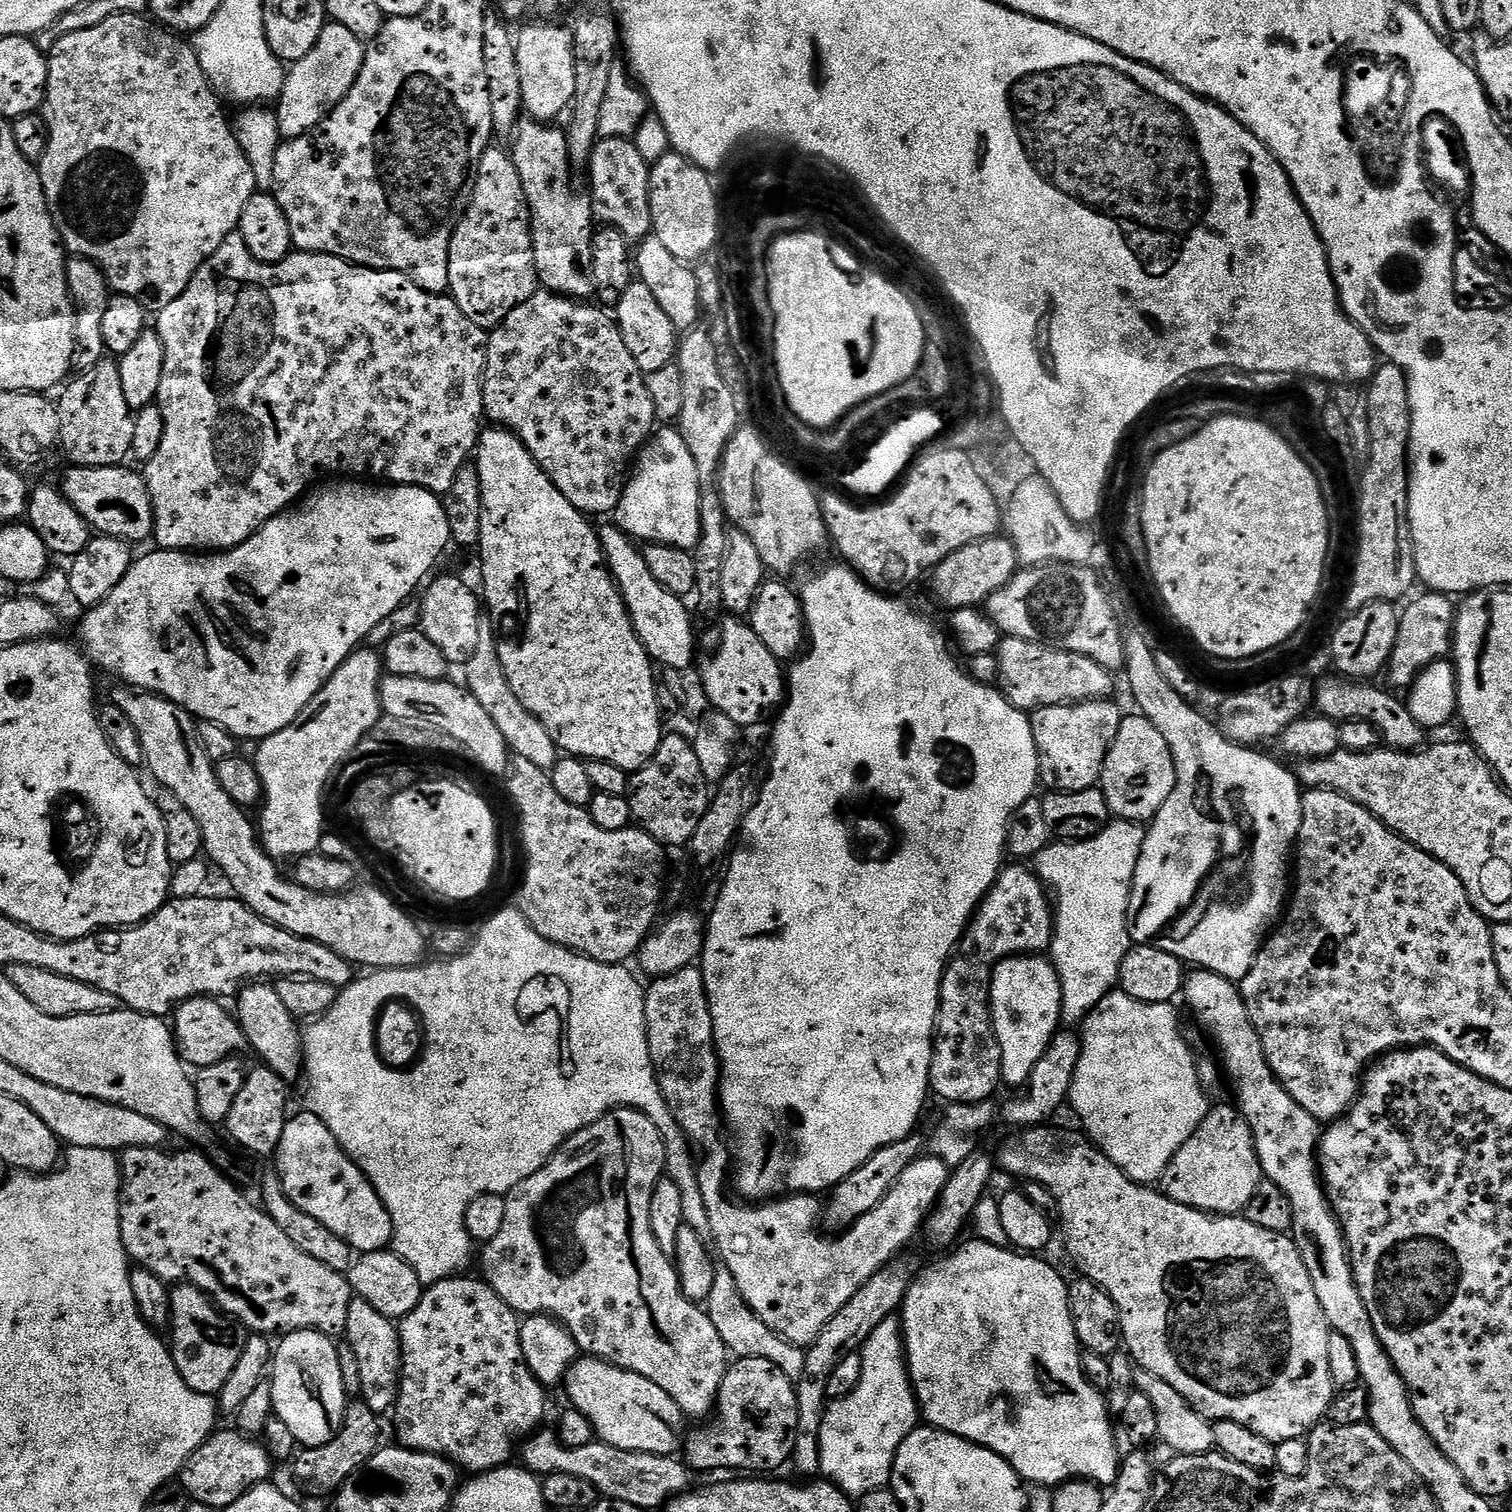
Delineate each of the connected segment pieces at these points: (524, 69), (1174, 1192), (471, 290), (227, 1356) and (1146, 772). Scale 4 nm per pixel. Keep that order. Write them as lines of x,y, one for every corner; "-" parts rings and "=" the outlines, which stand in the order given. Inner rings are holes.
556,22
525,23
523,25
525,28
521,32
517,31
514,36
518,78
522,82
523,111
531,119
541,122
555,121
555,116
562,115
561,117
563,117
574,98
574,46
572,45
572,33
567,27
563,28
560,24
552,23
=
1220,1104
1217,1108
1216,1105
1209,1107
1206,1118
1198,1126
1198,1130
1194,1130
1194,1134
1190,1134
1182,1150
1178,1150
1174,1158
1170,1158
1170,1166
1166,1166
1158,1181
1159,1191
1174,1202
1197,1208
1199,1212
1210,1212
1213,1216
1234,1216
1243,1213
1250,1198
1254,1198
1254,1190
1258,1190
1262,1179
1260,1159
1256,1153
1256,1143
1250,1126
1240,1113
1239,1107
1229,1104
=
490,146
482,154
474,173
468,209
457,219
448,254
448,292
452,301
458,306
458,310
462,310
462,314
466,314
466,318
470,318
470,322
474,322
474,326
485,330
498,327
506,314
514,310
514,306
522,306
522,302
526,302
526,298
530,298
538,290
532,249
532,215
528,213
522,178
518,178
518,170
511,155
505,149
503,152
496,147
=
181,1282
175,1285
170,1292
171,1332
172,1340
170,1339
170,1347
172,1357
174,1358
174,1366
178,1366
178,1374
182,1374
186,1386
190,1386
190,1390
194,1390
198,1394
206,1394
207,1396
219,1394
222,1386
226,1386
226,1381
229,1380
238,1358
242,1355
246,1339
245,1329
237,1326
229,1317
225,1316
213,1304
211,1298
208,1297
208,1293
198,1290
193,1284
=
1125,715
1120,722
1120,729
1114,738
1111,750
1100,771
1098,785
1108,803
1109,813
1121,820
1148,822
1158,814
1158,810
1170,798
1176,785
1176,767
1166,746
1166,738
1144,716

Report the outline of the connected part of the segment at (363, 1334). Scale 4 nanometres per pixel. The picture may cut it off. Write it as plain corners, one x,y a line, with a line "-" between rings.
353,1297
344,1327
345,1341
357,1355
361,1403
382,1416
395,1407
400,1385
401,1342
399,1327
395,1321
379,1314
365,1299

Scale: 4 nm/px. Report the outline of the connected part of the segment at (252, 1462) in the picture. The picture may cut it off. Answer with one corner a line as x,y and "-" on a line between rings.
239,1430
231,1431
213,1432
206,1443
198,1446
194,1454
190,1454
184,1469
180,1471
178,1483
186,1490
191,1503
210,1506
213,1510
226,1510
231,1504
238,1502
242,1494
271,1477
274,1461
263,1443

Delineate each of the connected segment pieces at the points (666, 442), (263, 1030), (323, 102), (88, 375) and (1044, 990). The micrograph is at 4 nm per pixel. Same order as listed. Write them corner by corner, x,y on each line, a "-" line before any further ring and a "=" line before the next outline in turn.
664,426
640,449
634,471
627,477
624,493
616,507
614,523
626,535
632,537
633,541
644,540
643,542
669,544
675,548
692,550
700,541
699,501
698,466
694,466
694,458
690,458
690,450
686,450
686,442
682,442
682,434
675,427
=
248,982
235,997
234,1017
244,1032
247,1047
260,1055
259,1063
280,1075
284,1081
299,1081
302,1076
302,1028
297,1017
286,1010
272,982
=
325,23
322,34
318,34
318,42
314,42
314,50
310,50
306,58
295,61
287,69
284,85
274,104
281,137
306,134
318,126
333,106
346,98
346,94
350,94
350,86
354,86
362,70
365,47
365,41
354,38
346,26
=
105,358
92,368
83,369
79,375
63,389
65,392
58,399
59,447
64,447
73,465
82,468
123,465
129,459
134,442
134,419
122,395
120,365
115,359
=
1021,954
1003,960
992,975
988,1004
992,1007
992,1029
998,1038
998,1050
1002,1050
1001,1081
1005,1085
1023,1086
1062,1024
1060,979
1051,959
1040,954

